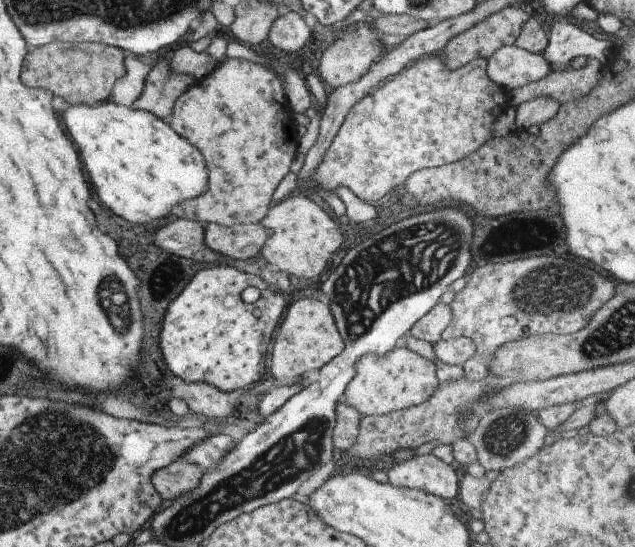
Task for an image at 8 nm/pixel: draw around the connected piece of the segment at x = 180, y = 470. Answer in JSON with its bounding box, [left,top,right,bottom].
[151,460,204,501]

